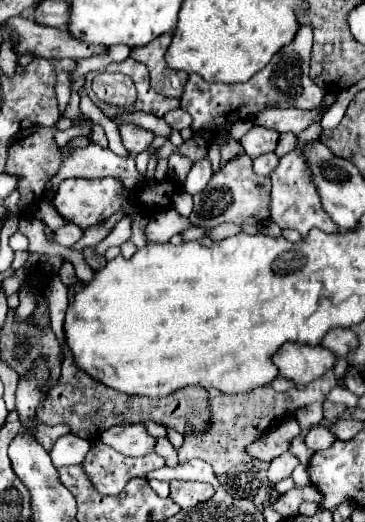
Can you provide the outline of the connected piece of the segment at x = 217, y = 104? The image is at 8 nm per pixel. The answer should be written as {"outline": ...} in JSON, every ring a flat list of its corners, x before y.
{"outline":[[300,26,300,34,272,58,272,62,254,74,248,82,244,84,208,84,204,78,198,74,190,74,188,82,184,86,184,92,180,96,182,108,192,116,192,132,208,132,212,140,218,140,222,134,226,134,226,142,220,144,220,154,222,160,230,162,236,156,242,154,242,146,238,140,230,136,230,128,236,120,252,118,260,110,266,110,268,106,280,106,280,108,316,108,320,106,324,98,324,90,316,86,308,78,308,62,310,62,310,50,312,50,312,28,310,26]]}

